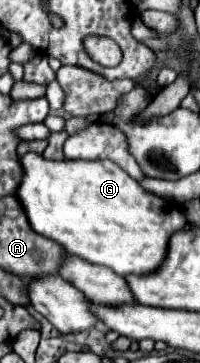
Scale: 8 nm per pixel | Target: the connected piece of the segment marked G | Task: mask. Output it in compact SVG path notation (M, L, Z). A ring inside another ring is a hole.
M26 153L20 157L22 179L16 189L16 197L28 217L32 231L62 245L68 253L82 257L88 263L110 267L118 275L128 271L152 271L160 259L164 259L164 243L176 227L184 225L182 209L162 197L144 191L126 171L112 161L84 161L84 159L60 159L52 161L40 153Z

